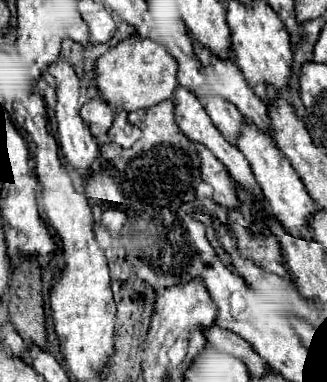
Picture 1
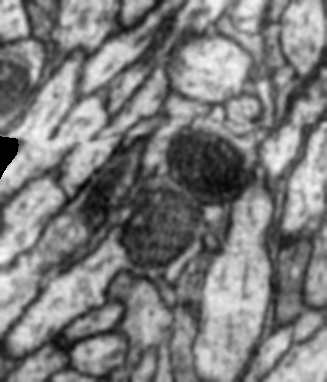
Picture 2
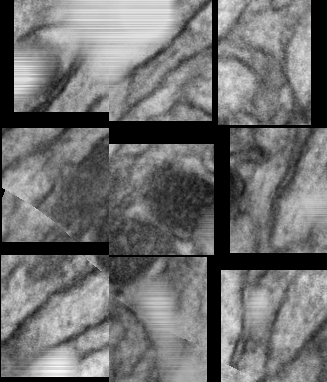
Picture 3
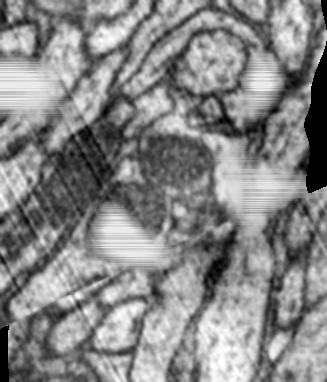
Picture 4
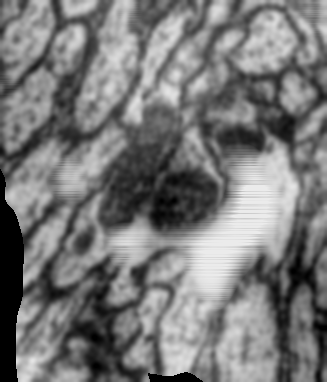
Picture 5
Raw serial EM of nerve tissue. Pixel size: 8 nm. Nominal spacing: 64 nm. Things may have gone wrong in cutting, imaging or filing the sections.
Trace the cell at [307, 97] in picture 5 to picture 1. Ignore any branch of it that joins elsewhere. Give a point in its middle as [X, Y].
[98, 115]

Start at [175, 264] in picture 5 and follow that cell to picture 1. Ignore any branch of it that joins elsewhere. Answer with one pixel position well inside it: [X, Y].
[225, 341]

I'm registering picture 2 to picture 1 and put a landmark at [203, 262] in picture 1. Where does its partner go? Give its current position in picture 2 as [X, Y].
[114, 248]

